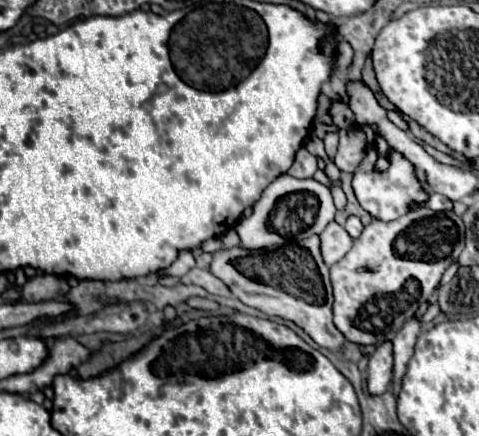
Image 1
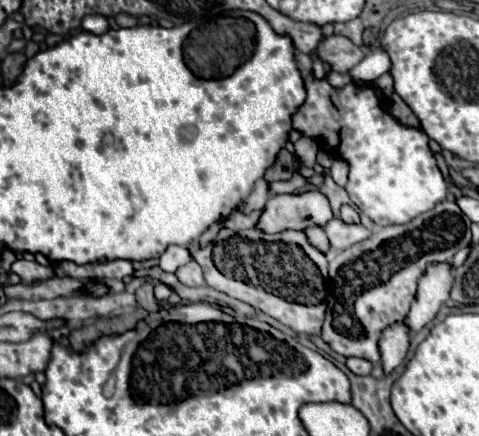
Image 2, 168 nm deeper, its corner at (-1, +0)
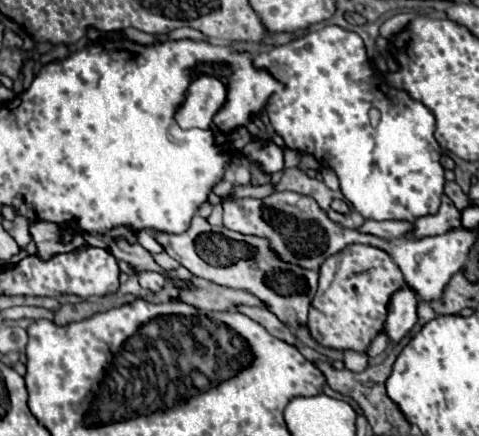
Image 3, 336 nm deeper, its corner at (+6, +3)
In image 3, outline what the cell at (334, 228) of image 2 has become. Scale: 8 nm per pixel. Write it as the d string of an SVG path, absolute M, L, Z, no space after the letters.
M365 220L365 224L359 230L369 232L369 234L379 236L379 238L385 238L385 240L395 240L395 238L411 234L413 228L415 226L411 222L401 222L401 220L385 220L385 222Z

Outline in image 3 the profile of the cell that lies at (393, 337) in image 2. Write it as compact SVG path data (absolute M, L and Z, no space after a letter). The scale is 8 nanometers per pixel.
M407 284L393 294L385 322L385 332L393 342L399 342L417 324L417 302L417 294Z

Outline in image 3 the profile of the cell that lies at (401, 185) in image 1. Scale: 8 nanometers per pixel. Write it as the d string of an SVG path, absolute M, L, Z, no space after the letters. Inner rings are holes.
M325 26L289 44L273 46L269 52L257 54L253 58L253 66L257 70L267 70L277 82L283 84L279 92L271 94L265 106L273 130L283 138L287 148L309 152L323 164L331 166L341 182L345 200L363 218L413 222L425 214L437 212L445 184L445 170L439 162L441 148L433 136L435 118L421 102L413 100L405 90L389 86L387 80L379 76L367 58L367 50L359 34L341 26ZM371 108L381 112L375 126L369 118Z

